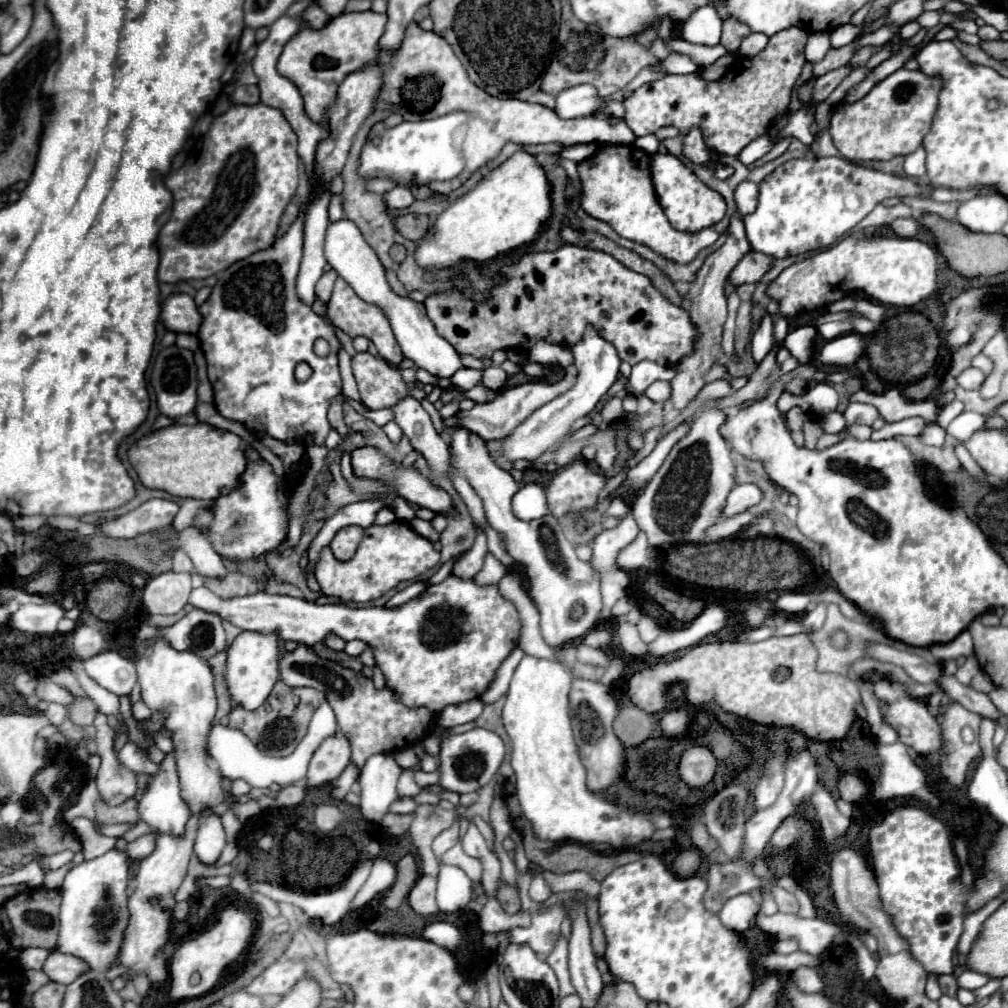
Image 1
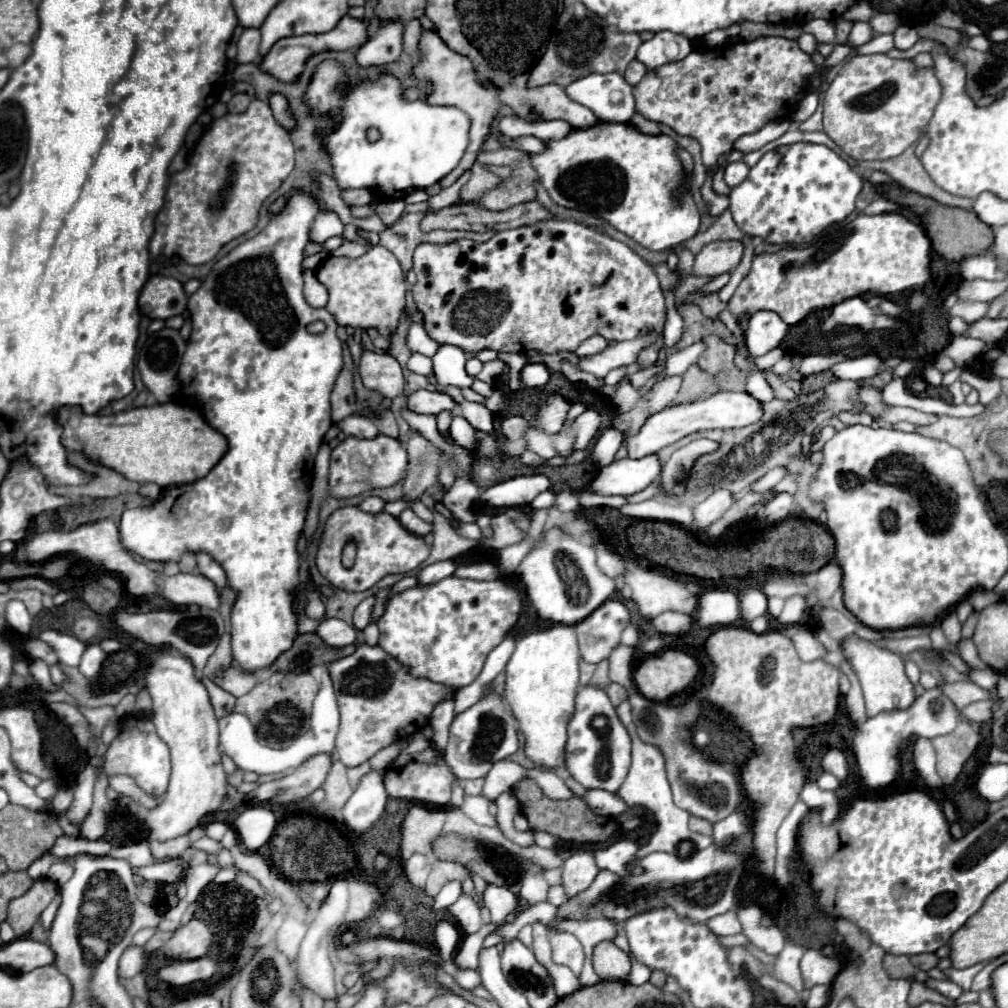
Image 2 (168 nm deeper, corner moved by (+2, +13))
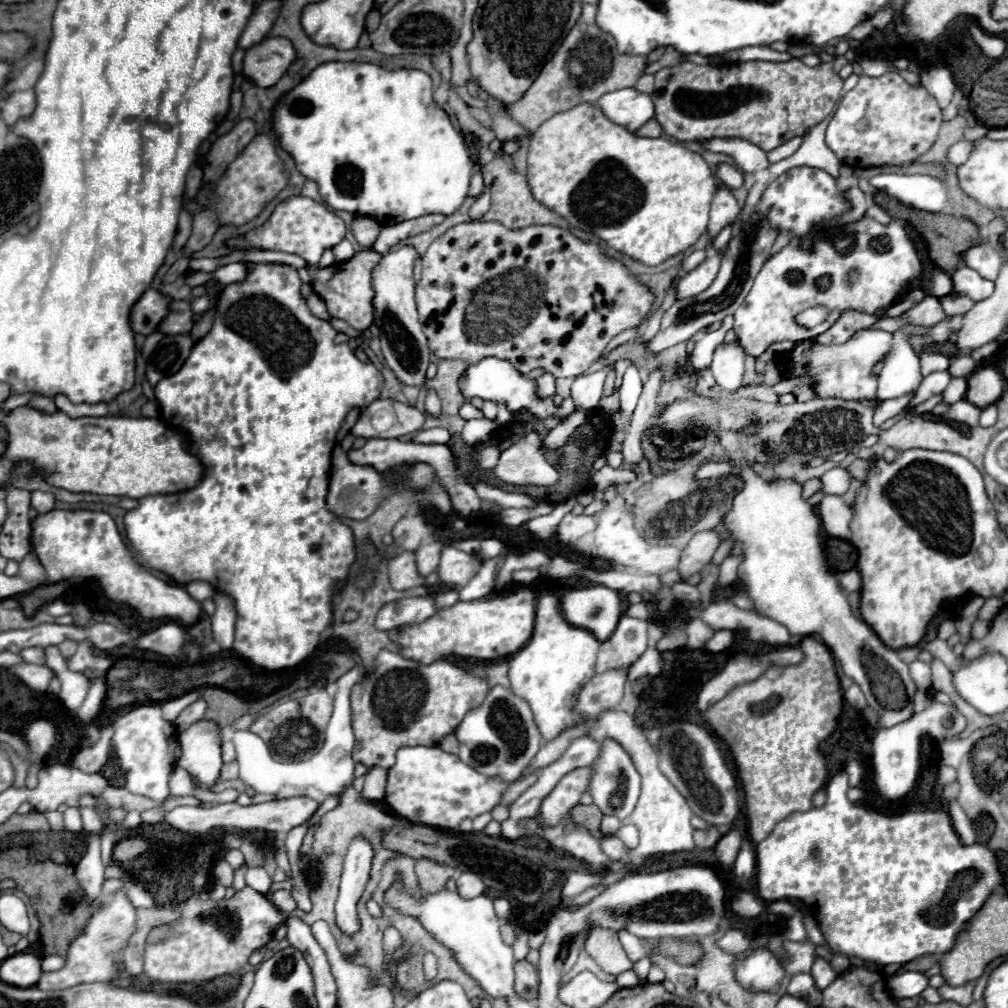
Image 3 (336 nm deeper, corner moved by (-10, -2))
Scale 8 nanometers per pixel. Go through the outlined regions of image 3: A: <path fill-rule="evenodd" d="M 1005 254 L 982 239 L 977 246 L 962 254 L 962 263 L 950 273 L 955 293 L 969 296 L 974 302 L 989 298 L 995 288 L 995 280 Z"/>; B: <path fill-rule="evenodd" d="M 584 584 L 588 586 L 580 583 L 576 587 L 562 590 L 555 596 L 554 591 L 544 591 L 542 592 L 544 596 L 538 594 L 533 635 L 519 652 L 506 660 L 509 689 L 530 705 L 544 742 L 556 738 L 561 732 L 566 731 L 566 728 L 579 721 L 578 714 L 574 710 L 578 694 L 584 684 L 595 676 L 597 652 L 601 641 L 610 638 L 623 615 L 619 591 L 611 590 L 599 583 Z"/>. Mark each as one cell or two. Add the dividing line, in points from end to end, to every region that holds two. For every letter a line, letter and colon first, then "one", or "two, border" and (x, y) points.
A: two, border (962, 264), (972, 267), (983, 277), (994, 281)
B: two, border (560, 594), (560, 609), (565, 618), (573, 625), (589, 629), (601, 640)

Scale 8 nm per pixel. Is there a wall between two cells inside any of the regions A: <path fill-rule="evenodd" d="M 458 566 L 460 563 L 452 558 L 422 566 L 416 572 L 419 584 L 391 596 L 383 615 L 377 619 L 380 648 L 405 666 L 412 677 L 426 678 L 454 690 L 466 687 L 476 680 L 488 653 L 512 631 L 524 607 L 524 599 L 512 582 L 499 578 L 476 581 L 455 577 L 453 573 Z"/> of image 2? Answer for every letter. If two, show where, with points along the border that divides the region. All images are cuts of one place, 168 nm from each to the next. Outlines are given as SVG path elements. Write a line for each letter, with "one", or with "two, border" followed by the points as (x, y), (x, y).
A: two, border (453, 574), (430, 584), (419, 584)

